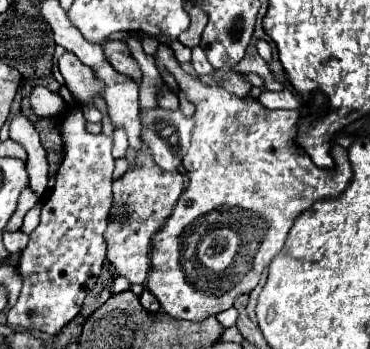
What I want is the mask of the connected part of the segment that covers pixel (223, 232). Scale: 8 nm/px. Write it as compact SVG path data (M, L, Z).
M167 44L159 46L155 64L167 68L175 76L179 88L185 90L189 100L197 106L197 124L191 148L183 160L189 186L179 196L161 230L153 236L151 272L145 288L155 294L169 316L199 322L231 308L239 294L251 292L259 284L261 272L271 264L273 256L281 252L293 220L313 206L313 202L341 196L353 178L353 168L349 166L347 150L339 146L331 152L335 158L333 170L317 168L309 156L299 152L293 144L299 120L297 110L267 110L255 98L237 98L219 86L201 84L199 78L183 72Z

